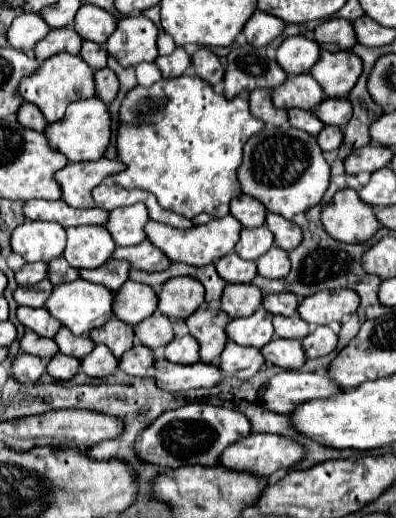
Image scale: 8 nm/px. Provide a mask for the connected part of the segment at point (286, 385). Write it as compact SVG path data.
M282 371L274 375L268 385L260 391L260 403L276 413L292 413L298 405L324 399L330 395L338 395L342 389L332 383L330 371L312 371L312 373L298 373L298 371Z

